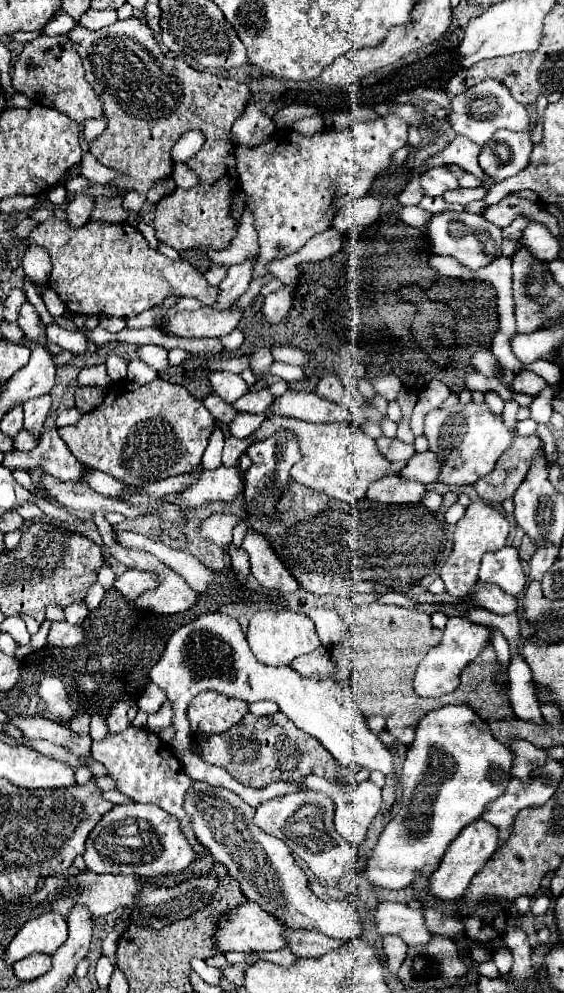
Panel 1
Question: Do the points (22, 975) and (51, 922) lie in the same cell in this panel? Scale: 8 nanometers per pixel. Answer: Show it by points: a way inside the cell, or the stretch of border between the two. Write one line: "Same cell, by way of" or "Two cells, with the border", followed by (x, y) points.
Two cells, with the border (12, 966), (16, 965), (21, 959), (25, 959), (25, 957), (28, 957), (33, 953), (46, 953), (47, 955), (52, 956)

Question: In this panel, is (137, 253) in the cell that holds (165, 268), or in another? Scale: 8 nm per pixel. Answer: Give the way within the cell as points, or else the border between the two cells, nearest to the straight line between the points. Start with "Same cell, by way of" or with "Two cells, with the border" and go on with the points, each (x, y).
Same cell, by way of (152, 255)

